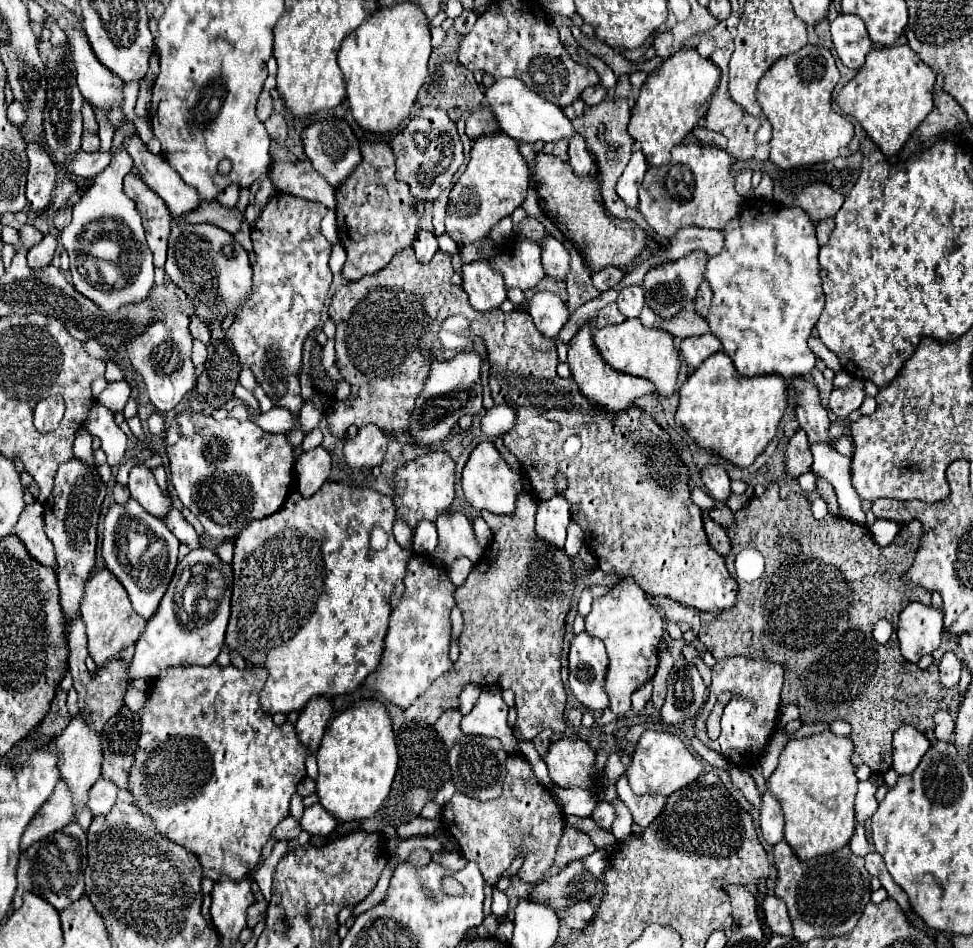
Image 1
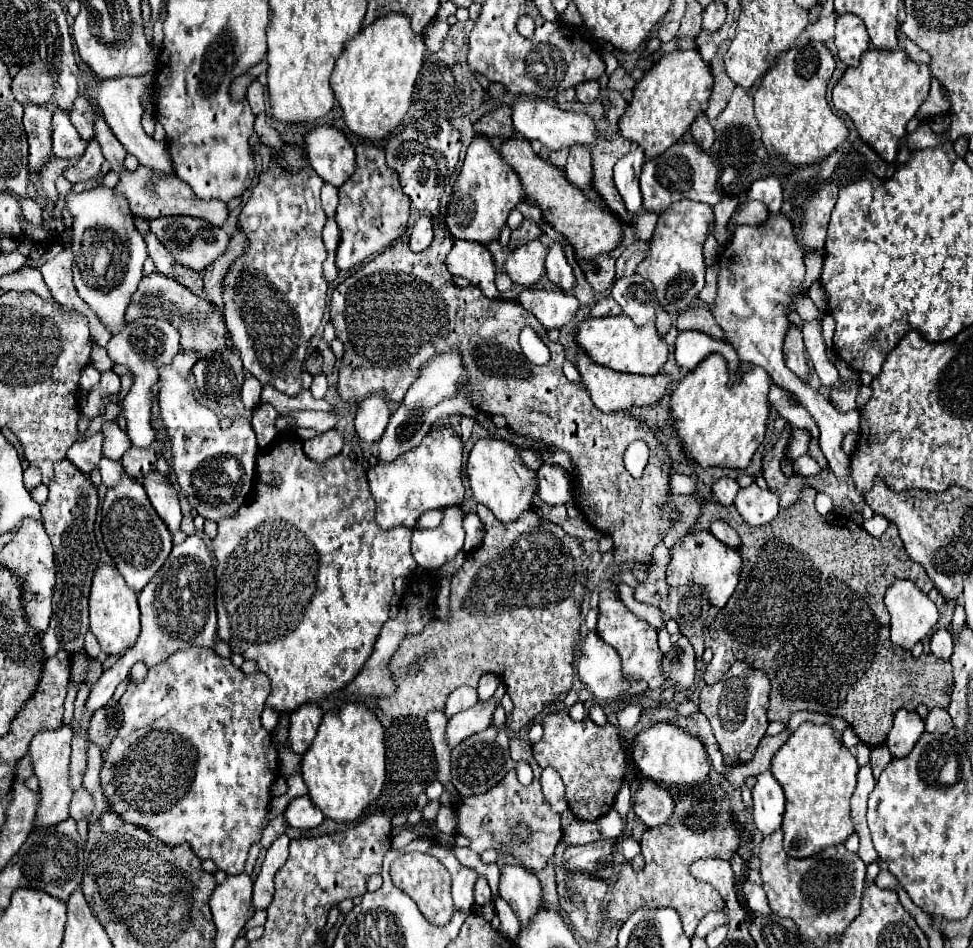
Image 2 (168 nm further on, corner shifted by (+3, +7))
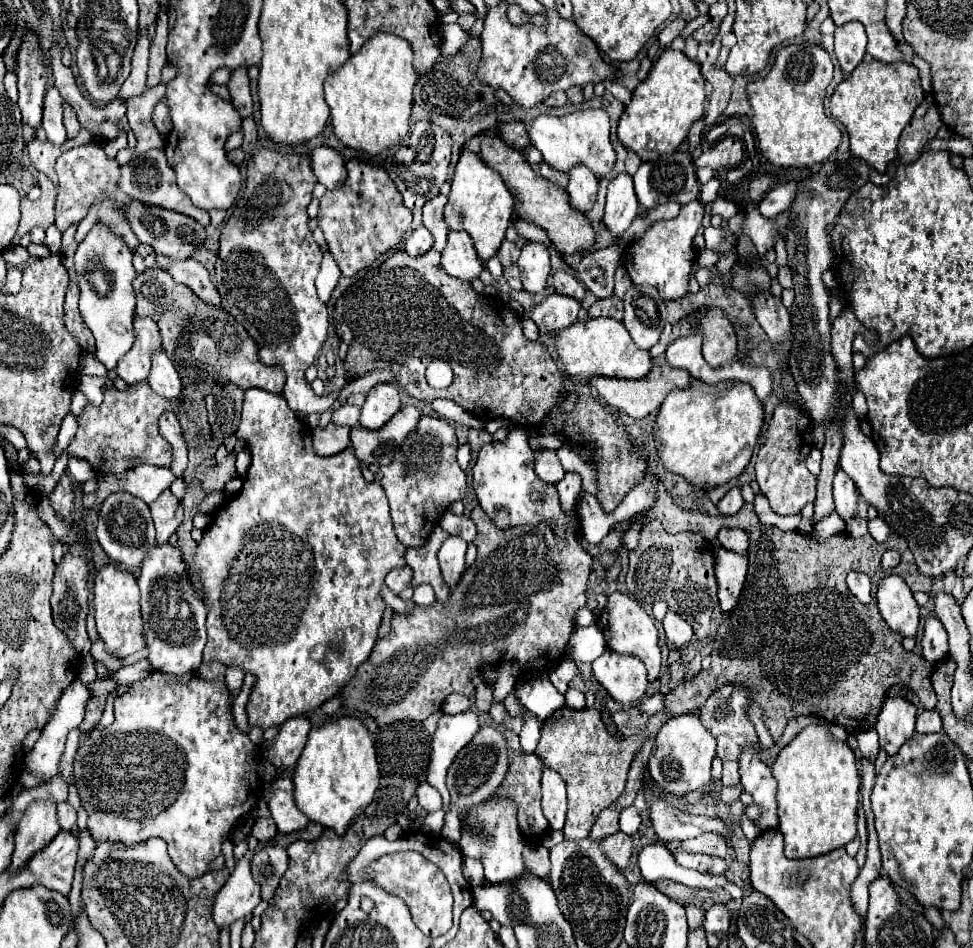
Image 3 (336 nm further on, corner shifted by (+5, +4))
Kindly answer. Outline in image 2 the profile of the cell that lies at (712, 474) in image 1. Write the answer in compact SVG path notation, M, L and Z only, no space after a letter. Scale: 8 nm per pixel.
M723 477L723 479L713 481L711 491L713 491L713 495L719 499L721 505L731 505L733 499L735 499L735 495L737 495L737 491L739 491L739 485L737 485L733 479Z

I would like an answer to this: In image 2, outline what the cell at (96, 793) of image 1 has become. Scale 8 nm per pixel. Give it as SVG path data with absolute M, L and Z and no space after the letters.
M79 787L73 795L73 801L71 801L71 817L75 821L81 821L81 819L87 819L93 811L95 811L93 795L85 787Z

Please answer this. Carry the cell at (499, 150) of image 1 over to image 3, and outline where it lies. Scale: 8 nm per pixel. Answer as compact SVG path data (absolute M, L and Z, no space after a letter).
M463 152L455 174L451 180L449 202L445 206L445 222L451 230L465 230L473 238L477 256L487 262L491 256L497 254L501 242L505 240L505 230L513 222L513 196L503 184L501 176L489 168L479 154Z

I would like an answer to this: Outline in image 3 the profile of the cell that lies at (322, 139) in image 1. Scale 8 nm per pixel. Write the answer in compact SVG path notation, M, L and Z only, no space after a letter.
M317 146L311 154L311 166L313 166L317 180L327 190L335 190L337 186L341 186L345 182L345 176L347 176L345 162L343 162L341 154L335 152L333 148Z

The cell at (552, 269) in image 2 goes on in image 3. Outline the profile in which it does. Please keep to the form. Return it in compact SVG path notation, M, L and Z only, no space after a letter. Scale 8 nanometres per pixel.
M555 272L553 274L553 280L555 280L555 290L559 292L559 294L565 294L565 296L571 296L571 298L575 298L575 300L583 300L585 298L585 294L587 294L587 288L585 288L585 284L583 282L579 282L575 276L571 276L571 274L567 274L567 272Z

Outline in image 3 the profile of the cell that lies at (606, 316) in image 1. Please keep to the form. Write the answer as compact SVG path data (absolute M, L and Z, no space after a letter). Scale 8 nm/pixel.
M611 296L611 298L603 298L603 300L597 300L589 310L587 310L589 318L599 318L599 316L607 316L607 318L613 318L613 320L623 320L623 300L617 298L617 296Z

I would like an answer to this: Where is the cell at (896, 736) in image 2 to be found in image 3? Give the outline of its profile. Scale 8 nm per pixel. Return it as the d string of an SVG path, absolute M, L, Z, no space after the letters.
M901 696L885 698L883 708L877 716L875 730L879 732L879 746L889 756L897 754L897 750L913 736L915 718L917 718L915 704L911 704Z

